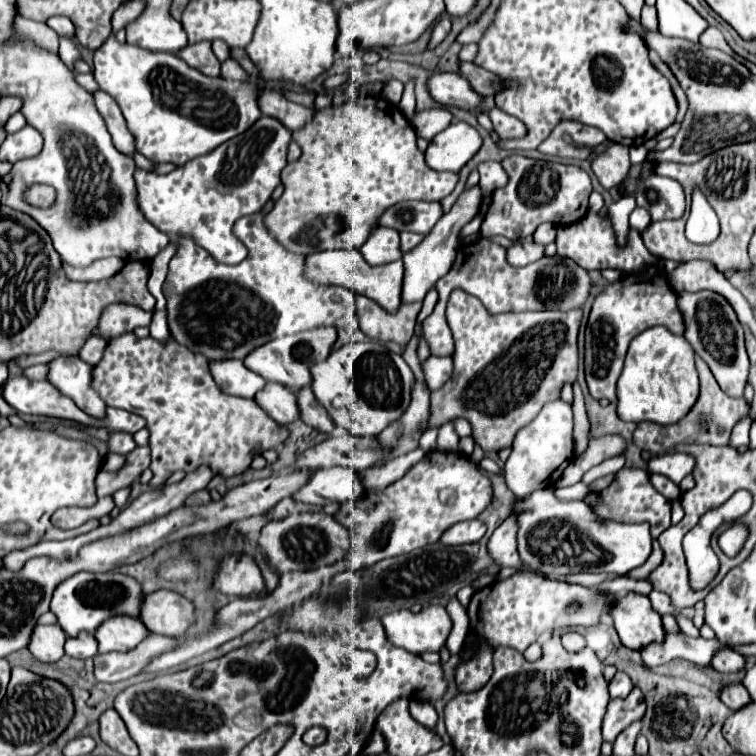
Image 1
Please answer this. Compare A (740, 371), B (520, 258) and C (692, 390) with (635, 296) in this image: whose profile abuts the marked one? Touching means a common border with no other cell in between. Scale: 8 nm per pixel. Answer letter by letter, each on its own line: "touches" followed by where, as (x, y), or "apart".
A: touches (681, 314)
B: apart
C: touches (628, 348)

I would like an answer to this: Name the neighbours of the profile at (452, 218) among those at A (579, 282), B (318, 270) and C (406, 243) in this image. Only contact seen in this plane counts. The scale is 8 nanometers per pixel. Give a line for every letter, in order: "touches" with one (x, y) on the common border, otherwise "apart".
A: touches (450, 266)
B: touches (402, 281)
C: touches (414, 246)

